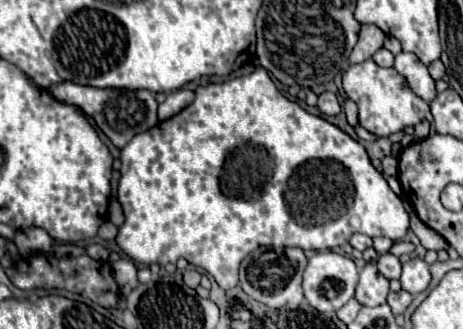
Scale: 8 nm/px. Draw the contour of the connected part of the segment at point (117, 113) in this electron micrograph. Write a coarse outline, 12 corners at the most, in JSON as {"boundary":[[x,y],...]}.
{"boundary":[[53,86],[119,150],[155,126],[149,90]]}

